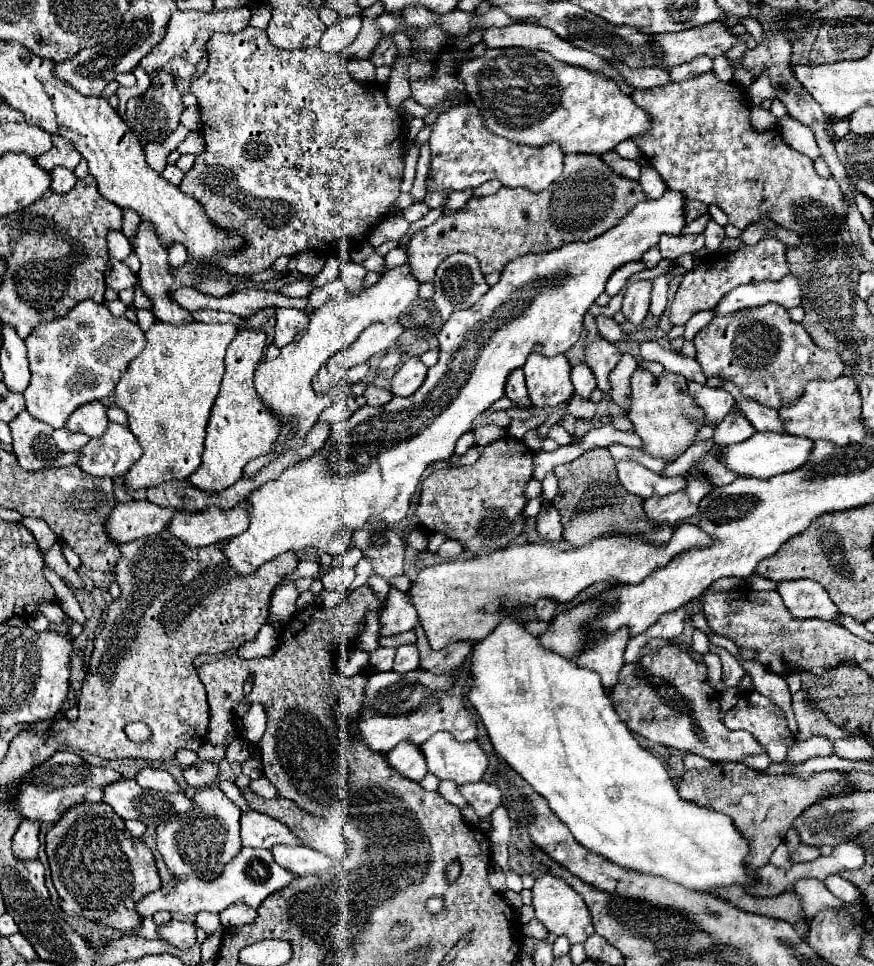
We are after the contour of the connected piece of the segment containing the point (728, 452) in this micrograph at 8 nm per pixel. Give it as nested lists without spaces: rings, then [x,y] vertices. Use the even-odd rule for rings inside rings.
[[[755,432],[751,438],[743,440],[743,444],[731,444],[731,448],[723,448],[723,462],[729,470],[753,478],[771,478],[783,472],[793,472],[795,468],[801,468],[807,462],[807,456],[811,456],[813,440],[789,436],[789,434],[777,434],[777,432]]]

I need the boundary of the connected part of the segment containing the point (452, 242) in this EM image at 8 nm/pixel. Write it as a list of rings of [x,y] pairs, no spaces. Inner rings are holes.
[[[567,154],[563,176],[547,190],[533,194],[523,188],[503,186],[493,196],[471,198],[463,210],[441,216],[435,224],[413,234],[409,262],[419,282],[433,280],[437,266],[457,252],[477,256],[481,272],[491,274],[523,254],[551,252],[567,242],[589,242],[613,228],[641,200],[645,200],[641,184],[611,172],[601,156]]]

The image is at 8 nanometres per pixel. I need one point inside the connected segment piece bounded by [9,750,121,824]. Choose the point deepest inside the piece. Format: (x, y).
(43, 795)

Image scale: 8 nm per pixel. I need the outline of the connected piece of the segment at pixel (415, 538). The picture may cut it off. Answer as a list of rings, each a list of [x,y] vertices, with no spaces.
[[[411,532],[409,534],[409,546],[415,550],[415,552],[427,552],[429,548],[427,548],[427,538],[423,536],[423,534],[419,534],[419,532]]]

